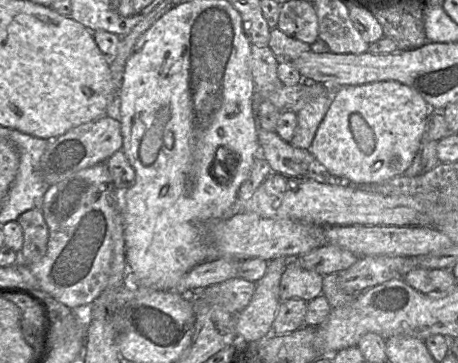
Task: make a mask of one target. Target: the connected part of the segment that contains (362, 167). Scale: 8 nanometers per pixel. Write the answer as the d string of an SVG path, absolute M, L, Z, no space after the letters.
M398 81L342 86L333 89L332 103L308 150L320 167L339 181L355 186L379 184L403 175L420 148L422 159L422 142L430 110L430 106L415 89Z

